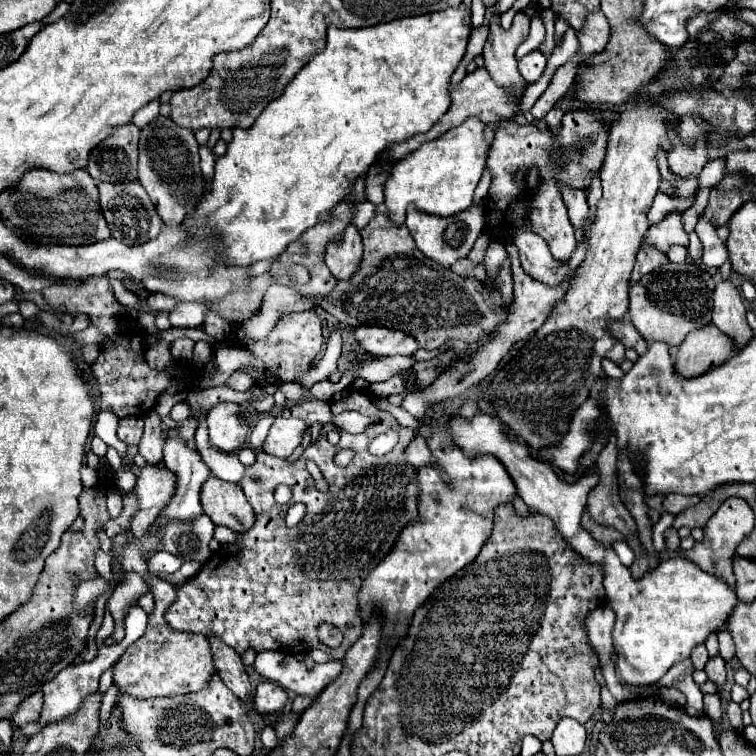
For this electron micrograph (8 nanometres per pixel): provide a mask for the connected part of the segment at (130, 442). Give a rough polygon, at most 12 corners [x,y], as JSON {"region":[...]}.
{"region":[[122,418],[118,438],[126,446],[138,446],[144,420]]}

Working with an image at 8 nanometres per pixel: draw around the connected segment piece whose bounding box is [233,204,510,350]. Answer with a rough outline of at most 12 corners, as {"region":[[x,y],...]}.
{"region":[[382,204],[352,278],[322,298],[270,285],[233,327],[263,340],[318,306],[424,350],[508,320],[502,292],[418,252]]}

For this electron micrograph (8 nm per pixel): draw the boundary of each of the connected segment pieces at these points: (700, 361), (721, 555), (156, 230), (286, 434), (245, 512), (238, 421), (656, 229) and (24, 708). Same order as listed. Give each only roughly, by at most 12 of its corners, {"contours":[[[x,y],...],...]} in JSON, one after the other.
{"contours":[[[714,324],[690,332],[674,356],[678,374],[698,376],[734,354]],[[728,498],[684,556],[736,590],[732,556],[752,532],[752,508]],[[100,182],[114,238],[154,240],[162,220],[134,182]],[[278,414],[262,446],[288,458],[300,446],[306,422]],[[208,478],[204,514],[216,526],[250,530],[254,510],[240,484]],[[218,402],[208,412],[212,446],[238,454],[248,434],[244,406]],[[680,212],[652,224],[642,246],[666,254],[674,244],[688,246]],[[42,692],[30,696],[18,706],[12,722],[24,726],[38,720],[42,710]]]}

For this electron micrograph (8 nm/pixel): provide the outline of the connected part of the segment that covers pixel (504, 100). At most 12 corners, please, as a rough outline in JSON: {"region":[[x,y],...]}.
{"region":[[486,68],[450,86],[448,112],[426,134],[394,144],[388,166],[476,116],[512,118],[518,100]]}

